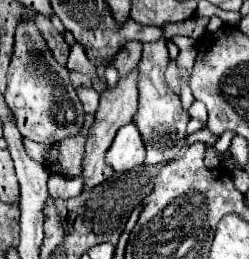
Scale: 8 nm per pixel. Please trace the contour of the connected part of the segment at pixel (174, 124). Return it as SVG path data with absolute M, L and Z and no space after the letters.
M160 38L156 42L146 42L142 60L140 60L140 108L134 116L134 122L142 134L142 140L146 144L146 160L144 164L164 164L168 160L174 160L178 152L184 148L186 142L186 124L188 114L182 110L180 98L172 96L172 90L164 82L164 70L168 64L168 50L166 40Z

